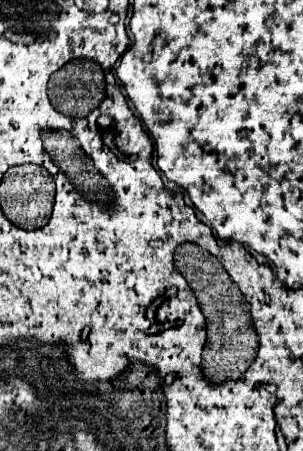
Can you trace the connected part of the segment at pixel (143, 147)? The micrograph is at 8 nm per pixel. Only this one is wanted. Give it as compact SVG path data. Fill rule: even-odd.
M130 113L128 121L124 121L124 125L120 125L122 121L118 121L118 129L122 129L122 133L116 135L116 145L120 147L120 151L130 157L130 155L142 155L148 153L152 155L152 143L148 139L148 133L144 131L140 119L136 119L134 113Z

